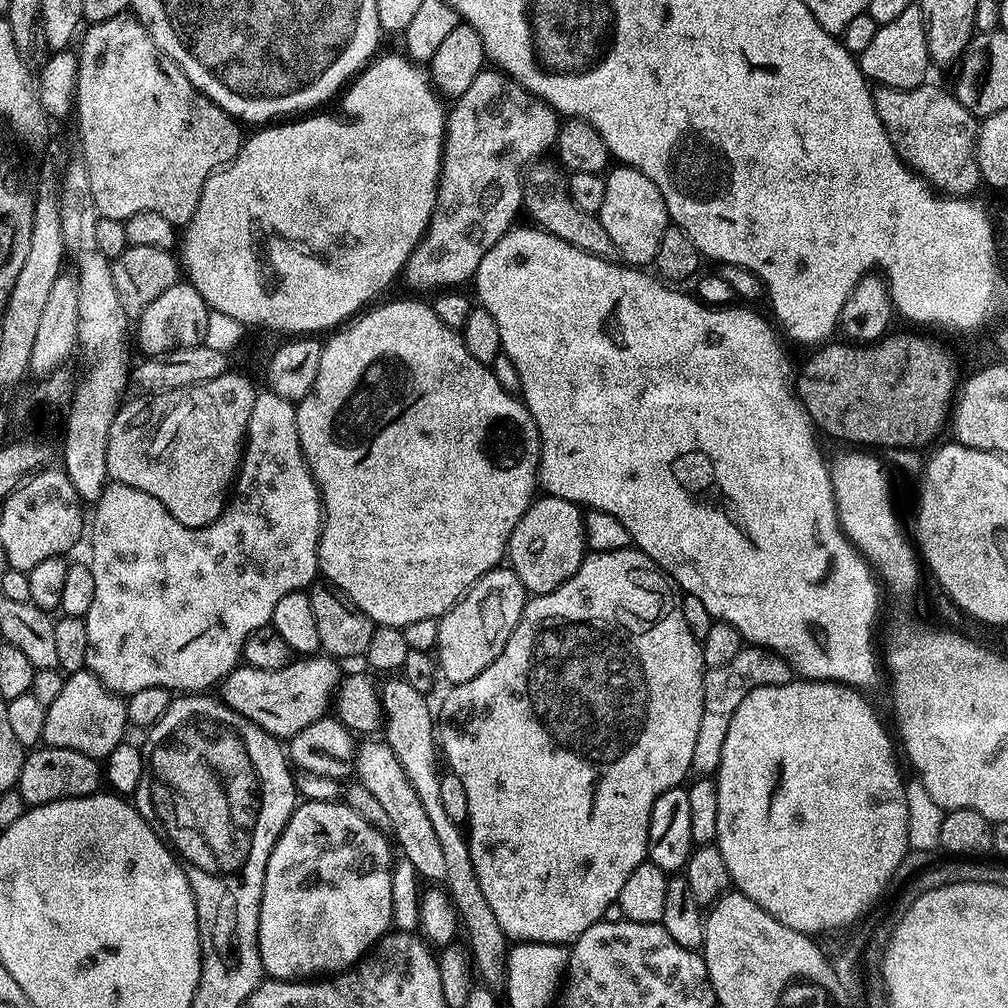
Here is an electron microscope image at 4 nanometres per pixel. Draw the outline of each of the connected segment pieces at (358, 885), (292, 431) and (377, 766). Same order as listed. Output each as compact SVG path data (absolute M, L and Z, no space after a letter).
M304 800L292 812L292 816L288 819L288 825L282 830L282 834L278 838L278 842L268 859L266 878L264 879L264 893L260 903L258 946L260 947L262 966L271 979L296 982L301 978L320 978L325 974L343 973L345 970L353 967L369 949L380 941L380 937L393 927L390 886L392 885L394 855L392 856L391 850L388 849L388 844L384 841L384 835L385 833L381 829L373 828L367 820L364 820L353 808L349 808L343 802Z
M260 390L256 393L256 397L254 398L254 410L250 410L250 422L248 423L246 447L242 453L242 463L234 481L234 491L227 501L224 513L222 513L214 523L207 524L205 528L187 528L186 526L182 526L168 513L166 506L162 506L162 502L158 502L158 498L154 498L150 494L146 494L134 486L126 486L125 484L117 484L115 482L109 483L107 487L105 487L99 500L94 504L94 509L96 509L96 513L94 513L93 516L91 513L90 516L90 536L92 532L92 560L90 559L90 567L94 574L94 602L90 602L88 615L83 617L84 625L86 626L86 638L88 639L86 668L87 671L93 672L111 692L117 694L131 694L138 690L144 690L146 687L162 687L176 694L200 694L208 690L211 684L219 685L224 677L241 663L242 653L244 651L244 639L250 634L254 634L254 630L267 628L271 625L274 606L278 606L279 600L281 598L286 598L286 594L290 594L291 592L299 592L307 589L318 576L318 569L320 566L320 529L324 523L324 509L320 499L320 485L317 484L315 478L312 477L312 472L308 468L308 460L304 457L304 451L300 445L300 439L298 438L298 422L296 421L296 404L291 400L282 398L278 394L274 394L271 390Z
M387 742L379 743L361 743L359 745L354 757L354 772L355 775L360 775L357 776L359 783L364 784L366 790L370 790L370 794L374 794L374 798L378 798L378 802L382 802L382 810L386 810L391 831L396 831L396 840L400 843L401 850L404 851L401 852L403 859L417 866L423 866L423 864L443 865L442 842L438 842L438 834L434 834L434 826L430 826L430 818L426 818L426 810L422 810L422 802L418 802L418 794L414 790L414 786L410 786L398 758L392 753L392 747Z

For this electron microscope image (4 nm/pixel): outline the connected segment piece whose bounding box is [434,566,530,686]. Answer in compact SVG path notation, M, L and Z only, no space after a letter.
M497 566L476 581L449 612L439 617L440 629L434 656L443 679L445 676L449 680L447 683L455 686L482 674L482 670L502 654L529 599L529 592L511 566Z

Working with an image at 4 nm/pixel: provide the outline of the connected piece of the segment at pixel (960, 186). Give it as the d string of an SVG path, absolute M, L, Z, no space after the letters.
M932 82L919 84L916 88L885 88L877 87L874 92L878 118L882 118L882 126L888 132L890 142L894 142L896 152L906 164L919 172L928 182L945 193L961 198L973 195L976 187L981 187L980 163L976 157L976 138L978 120L962 102L956 100L951 91L935 88Z

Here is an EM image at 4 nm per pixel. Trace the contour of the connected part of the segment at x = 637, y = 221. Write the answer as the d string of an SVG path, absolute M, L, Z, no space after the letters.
M627 166L614 168L607 173L604 181L606 194L602 198L602 206L598 213L599 220L610 234L611 241L620 249L621 261L625 265L651 265L658 254L662 234L666 234L666 230L670 226L668 207L658 186L654 186L654 182L650 182L650 178L646 178L646 174Z

